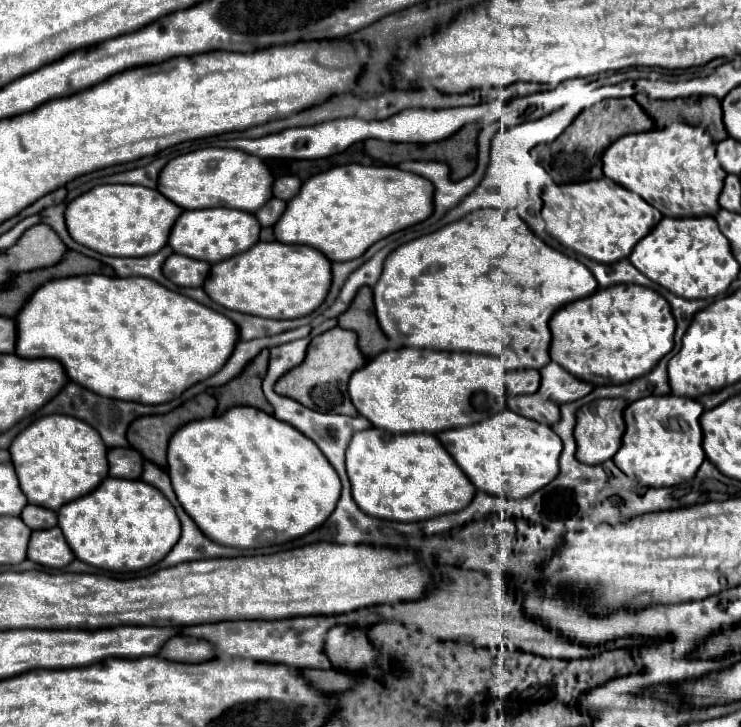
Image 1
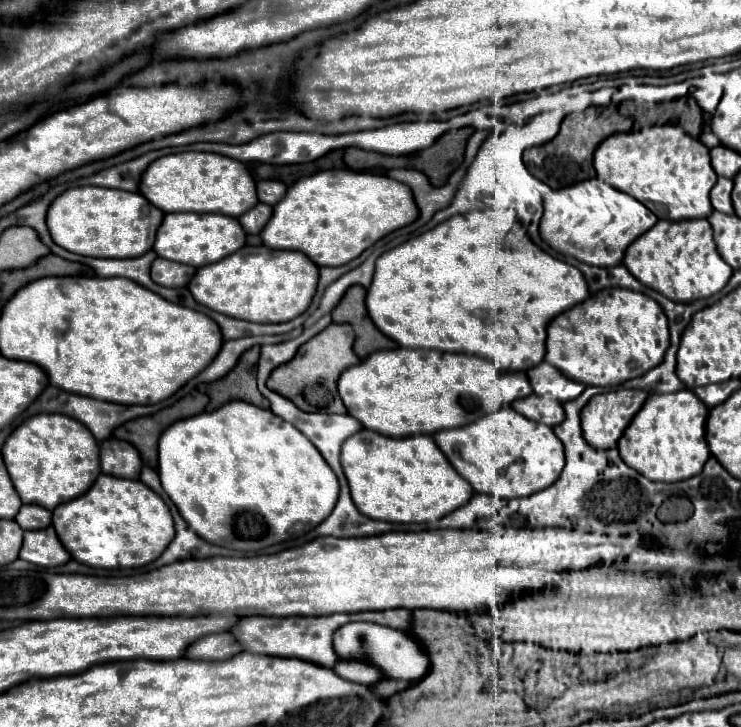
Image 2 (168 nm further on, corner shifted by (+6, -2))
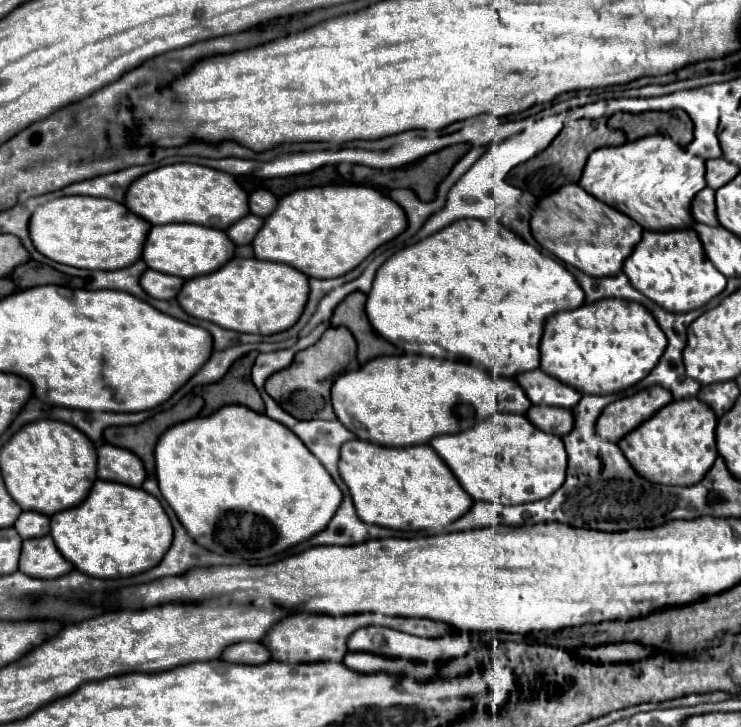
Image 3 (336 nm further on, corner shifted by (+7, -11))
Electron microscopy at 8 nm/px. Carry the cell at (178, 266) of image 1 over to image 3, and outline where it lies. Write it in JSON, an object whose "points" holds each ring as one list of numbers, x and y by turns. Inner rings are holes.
{"points":[[146,269,140,277,140,287,154,299,174,299,182,287,184,279,174,275,164,275,152,269]]}

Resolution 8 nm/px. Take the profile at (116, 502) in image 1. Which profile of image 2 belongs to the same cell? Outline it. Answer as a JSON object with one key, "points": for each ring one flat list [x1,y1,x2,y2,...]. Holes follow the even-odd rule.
{"points":[[99,474,83,496,53,510,53,526,69,554,91,568,125,570,157,560,173,540,173,518,167,504,143,482]]}

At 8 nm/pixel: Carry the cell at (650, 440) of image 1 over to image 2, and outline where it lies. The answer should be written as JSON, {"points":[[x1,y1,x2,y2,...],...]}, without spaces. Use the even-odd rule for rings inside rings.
{"points":[[691,390,649,396,617,442,621,460,653,482,679,482,697,476,709,458,705,444,707,414,709,408]]}

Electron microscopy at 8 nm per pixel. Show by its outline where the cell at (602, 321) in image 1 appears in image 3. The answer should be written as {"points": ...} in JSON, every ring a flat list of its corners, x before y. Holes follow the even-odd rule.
{"points":[[602,299,546,319,540,341,540,369,592,395,610,395,644,379,662,357,668,341,652,313,626,299]]}

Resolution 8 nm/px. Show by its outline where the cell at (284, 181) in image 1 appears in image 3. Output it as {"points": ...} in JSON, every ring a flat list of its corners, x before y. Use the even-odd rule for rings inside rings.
{"points":[[258,189,250,195,250,213,258,217,266,217,276,209,278,199,268,191,268,189]]}

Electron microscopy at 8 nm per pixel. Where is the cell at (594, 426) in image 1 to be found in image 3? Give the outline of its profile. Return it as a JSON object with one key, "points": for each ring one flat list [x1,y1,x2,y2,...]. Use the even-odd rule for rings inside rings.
{"points":[[660,385,646,387,630,397,610,403,602,411,596,423,596,431,602,439,618,443,626,433,636,429,636,425,648,421,658,409,662,409,670,401,672,393,666,387]]}

